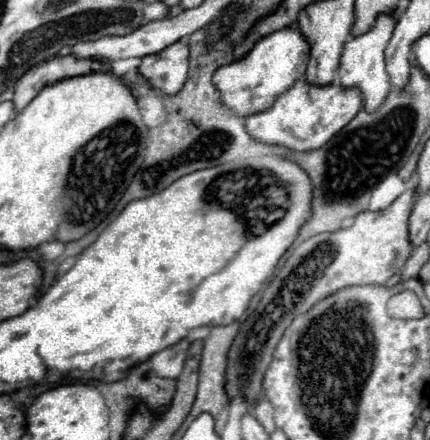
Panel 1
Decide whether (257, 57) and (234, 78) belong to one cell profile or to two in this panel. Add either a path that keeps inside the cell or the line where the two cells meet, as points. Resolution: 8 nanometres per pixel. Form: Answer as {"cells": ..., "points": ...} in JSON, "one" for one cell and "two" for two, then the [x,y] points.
{"cells":"one","points":[[251,74]]}

